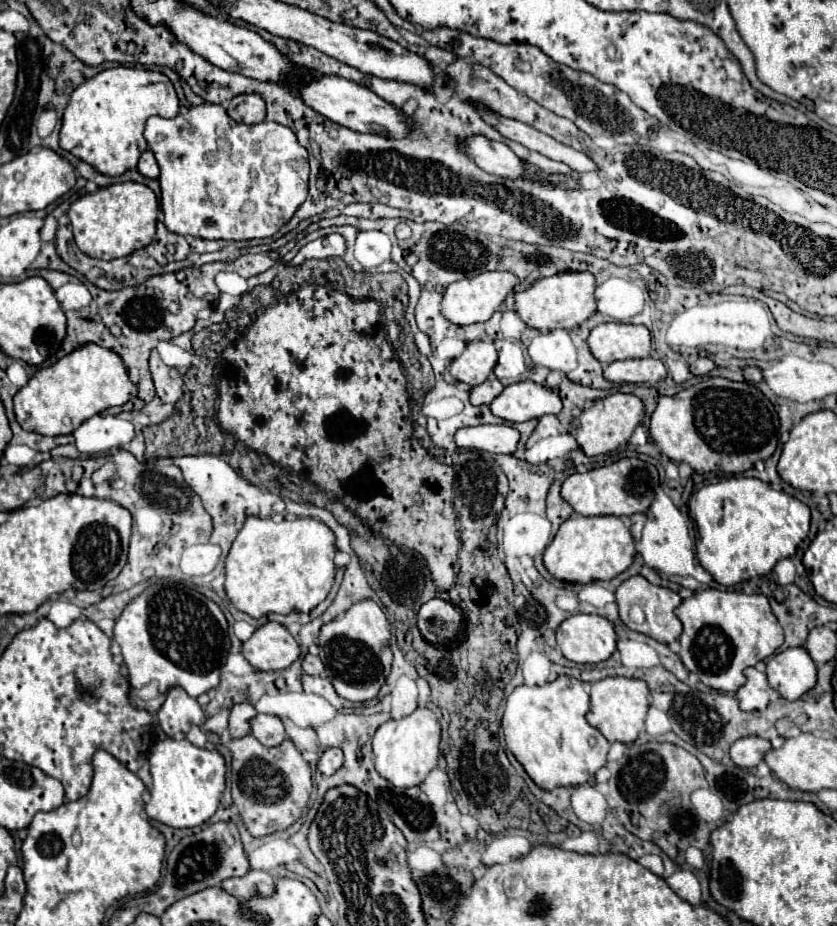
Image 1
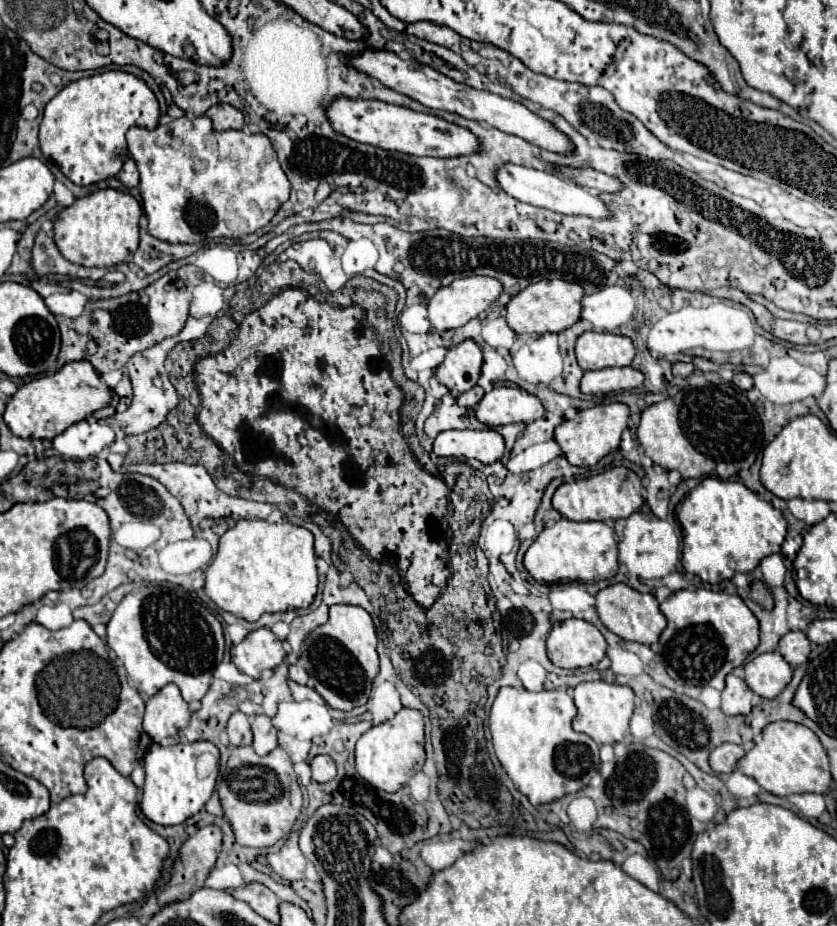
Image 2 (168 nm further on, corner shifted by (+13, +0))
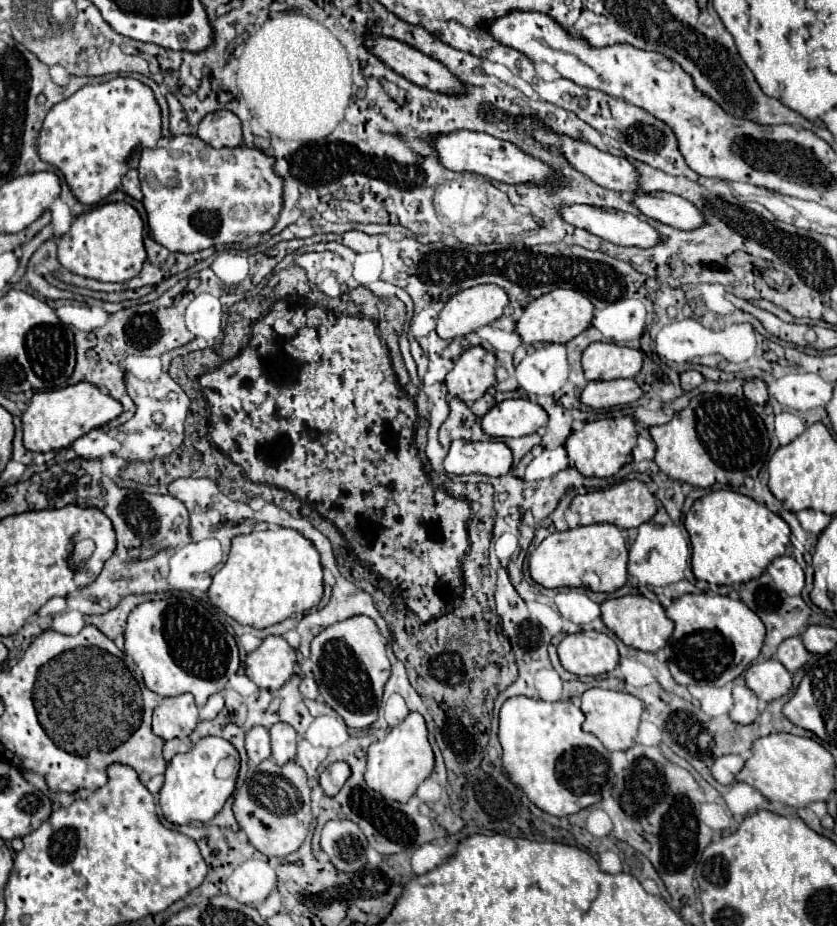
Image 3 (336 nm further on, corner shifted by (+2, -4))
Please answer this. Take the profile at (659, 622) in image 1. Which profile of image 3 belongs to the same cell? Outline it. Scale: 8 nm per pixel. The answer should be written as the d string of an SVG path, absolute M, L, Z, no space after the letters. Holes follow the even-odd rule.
M621 596L621 598L611 598L601 604L601 618L605 626L621 638L627 646L633 646L643 652L655 654L659 648L663 648L673 634L673 622L665 616L665 610L659 602L651 602L645 596Z

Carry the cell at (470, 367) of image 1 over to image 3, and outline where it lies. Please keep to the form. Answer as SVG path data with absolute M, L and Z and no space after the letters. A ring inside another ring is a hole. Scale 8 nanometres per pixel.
M473 346L461 354L453 370L445 376L447 392L465 404L473 404L495 384L495 354L483 346Z

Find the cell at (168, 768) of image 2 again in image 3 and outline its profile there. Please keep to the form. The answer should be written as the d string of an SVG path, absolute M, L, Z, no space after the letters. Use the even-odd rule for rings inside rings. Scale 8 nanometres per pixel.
M207 736L201 738L189 752L177 754L165 772L165 784L159 792L159 804L163 808L165 818L171 824L189 824L193 820L197 822L209 822L227 802L227 798L235 790L239 774L239 754L233 748L231 742Z

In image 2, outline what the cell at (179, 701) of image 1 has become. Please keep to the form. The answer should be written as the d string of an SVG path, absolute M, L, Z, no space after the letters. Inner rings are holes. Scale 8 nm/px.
M166 684L156 696L146 702L144 732L154 740L162 742L178 730L190 724L190 708L180 696L176 684Z

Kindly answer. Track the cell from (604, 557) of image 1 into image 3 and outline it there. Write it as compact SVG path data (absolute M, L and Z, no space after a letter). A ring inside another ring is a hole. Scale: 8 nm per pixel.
M613 524L577 526L573 530L549 534L529 556L531 578L545 588L581 586L581 576L595 572L601 578L601 592L615 592L627 580L627 542L621 530Z

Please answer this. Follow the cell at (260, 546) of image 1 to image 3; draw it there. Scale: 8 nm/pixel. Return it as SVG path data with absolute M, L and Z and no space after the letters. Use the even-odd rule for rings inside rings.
M273 528L263 532L251 532L247 536L235 536L231 540L231 552L225 566L213 576L213 582L207 590L209 602L221 608L227 616L237 620L243 626L267 628L277 622L287 620L293 614L303 614L319 604L323 596L323 568L315 546L303 538L293 528Z

